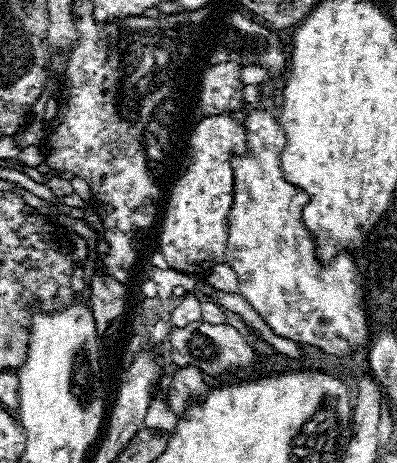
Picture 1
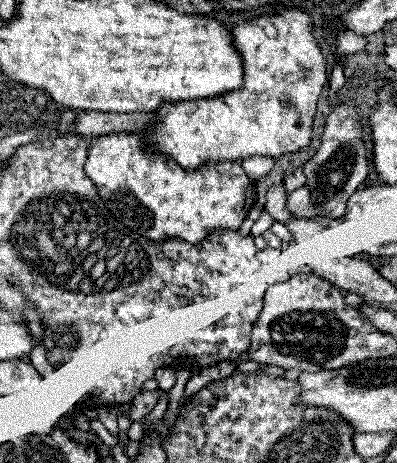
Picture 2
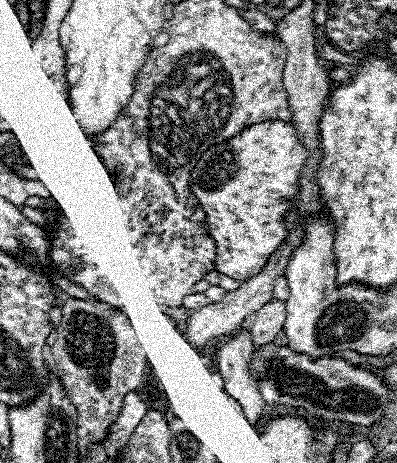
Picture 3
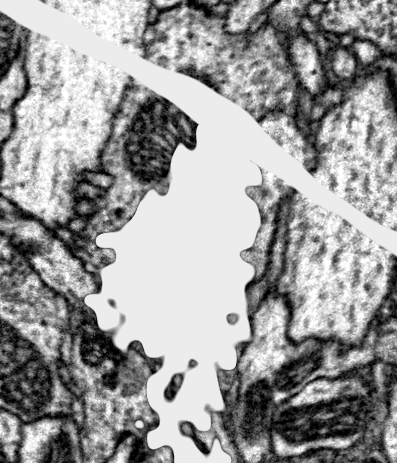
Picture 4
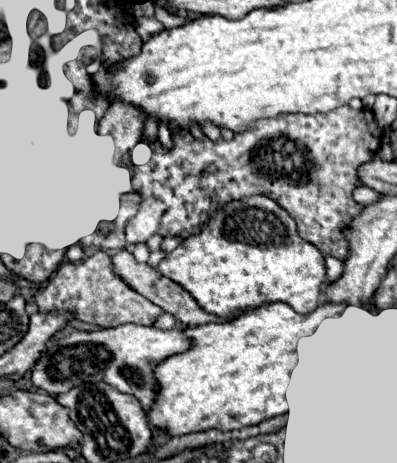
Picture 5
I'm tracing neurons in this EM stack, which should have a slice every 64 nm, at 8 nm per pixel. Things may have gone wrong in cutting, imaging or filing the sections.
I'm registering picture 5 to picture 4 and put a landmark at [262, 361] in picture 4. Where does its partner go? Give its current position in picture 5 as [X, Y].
[139, 346]

